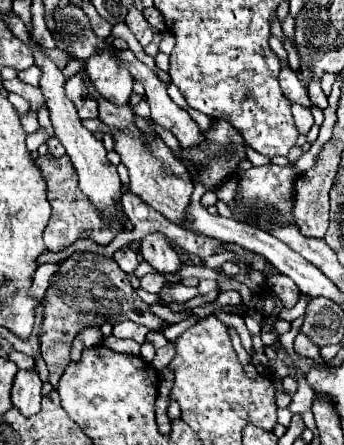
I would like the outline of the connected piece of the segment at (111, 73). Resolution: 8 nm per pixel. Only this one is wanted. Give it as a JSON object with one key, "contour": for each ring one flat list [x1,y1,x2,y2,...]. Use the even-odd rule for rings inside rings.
{"contour":[[98,48,86,62,86,74,108,102,116,106,128,104,134,80,130,72,118,64,114,48]]}

